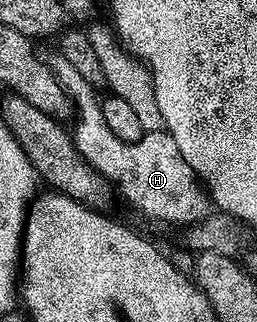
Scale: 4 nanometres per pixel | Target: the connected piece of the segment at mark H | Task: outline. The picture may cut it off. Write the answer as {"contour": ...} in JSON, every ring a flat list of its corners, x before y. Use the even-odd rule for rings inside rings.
{"contour":[[57,57,56,60,52,64,53,72,59,78,60,85,64,87,64,93,67,94,71,107,74,109,74,116,76,112,76,129,73,127,70,133,76,149,80,151,81,158,99,176,103,176,119,195,121,192,125,202,134,211,141,212,148,220,161,220,164,224,191,226,199,224,205,216,209,215,210,210,204,207,204,200,209,195,194,174,194,170,190,170,190,164,186,162,186,158,176,160,176,164,172,164,172,160,168,160,168,152,172,152,172,156,182,156,182,150,178,150,178,142,168,144,171,134,164,130,160,135,160,140,156,140,156,135,152,132,152,140,145,140,143,137,138,142,122,142,122,138,117,138,111,132,110,126,106,126,106,121,102,119,101,97,96,96,97,89,90,82,86,82,86,78,82,78,82,74,78,74,78,70,74,70,74,66,70,66,70,62,66,62,64,57]]}

